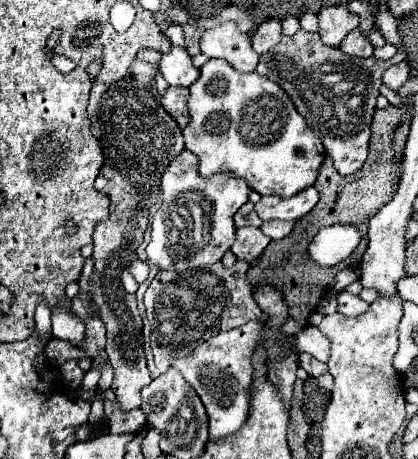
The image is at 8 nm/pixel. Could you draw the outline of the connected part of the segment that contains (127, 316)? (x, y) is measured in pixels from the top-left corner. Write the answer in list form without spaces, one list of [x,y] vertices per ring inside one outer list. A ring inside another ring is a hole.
[[[118,82],[114,86],[94,86],[92,96],[88,102],[88,114],[92,120],[92,132],[100,138],[102,150],[106,156],[106,162],[96,178],[96,190],[106,194],[110,198],[112,206],[112,216],[106,222],[100,222],[94,230],[94,274],[92,274],[92,288],[90,294],[100,310],[100,318],[106,324],[108,330],[108,344],[106,352],[110,358],[110,364],[114,366],[114,382],[112,390],[118,398],[118,404],[124,410],[140,408],[140,390],[152,380],[150,372],[146,368],[146,358],[142,350],[142,318],[136,310],[136,296],[126,294],[122,284],[120,284],[120,274],[124,272],[130,256],[134,250],[142,244],[142,234],[148,228],[148,216],[152,204],[158,200],[160,192],[160,172],[174,156],[178,156],[184,150],[184,140],[182,140],[182,130],[178,128],[176,120],[160,106],[158,98],[152,96],[152,90],[146,90],[140,82]]]

